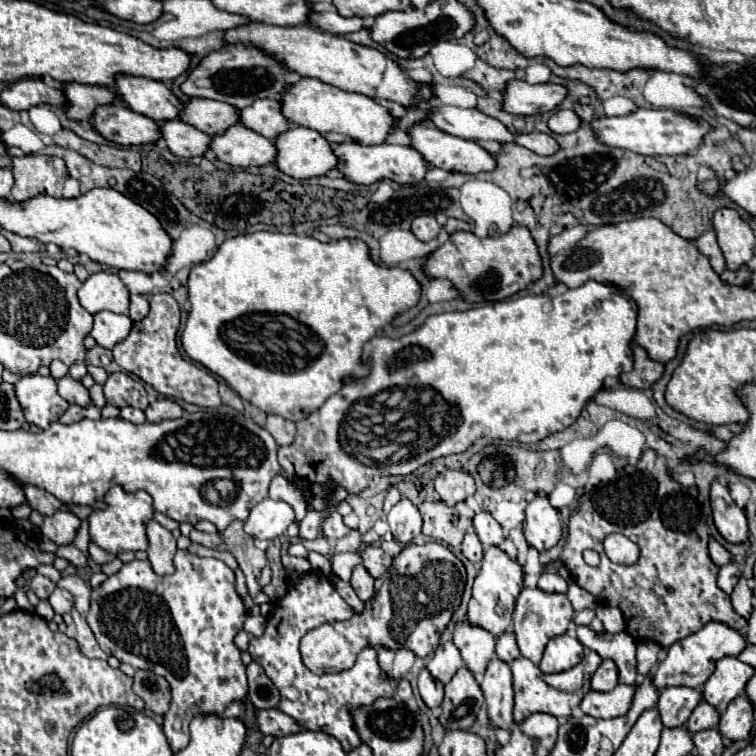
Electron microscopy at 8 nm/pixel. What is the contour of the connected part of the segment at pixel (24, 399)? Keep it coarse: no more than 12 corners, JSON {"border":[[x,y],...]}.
{"border":[[23,376],[15,396],[41,430],[69,406],[51,376]]}

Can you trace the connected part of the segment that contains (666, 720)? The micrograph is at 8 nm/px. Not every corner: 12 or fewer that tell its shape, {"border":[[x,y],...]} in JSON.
{"border":[[663,688],[657,710],[665,728],[685,726],[699,704],[695,688]]}

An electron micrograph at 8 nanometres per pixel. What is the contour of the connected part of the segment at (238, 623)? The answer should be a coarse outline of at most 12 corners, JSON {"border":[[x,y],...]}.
{"border":[[187,550],[91,592],[107,656],[163,676],[177,754],[247,694],[233,570]]}

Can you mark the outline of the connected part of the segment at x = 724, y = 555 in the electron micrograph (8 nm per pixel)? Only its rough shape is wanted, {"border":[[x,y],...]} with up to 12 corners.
{"border":[[709,542],[715,566],[731,562],[731,554],[719,542]]}

